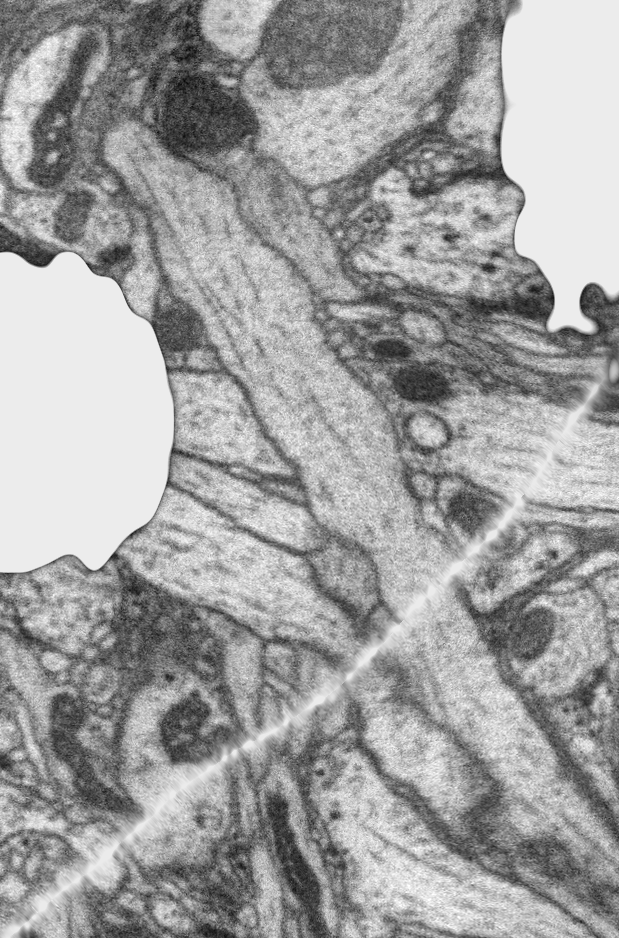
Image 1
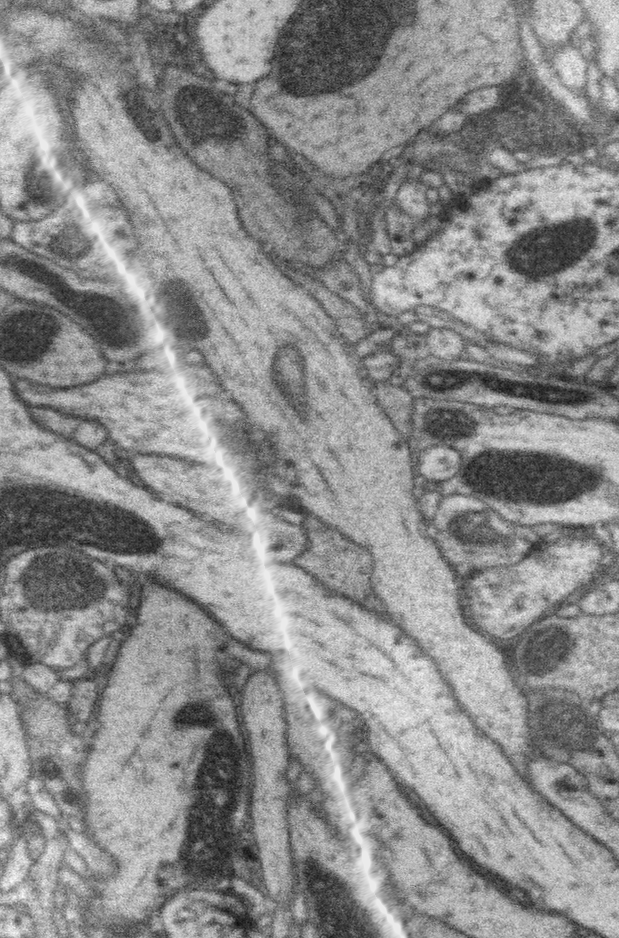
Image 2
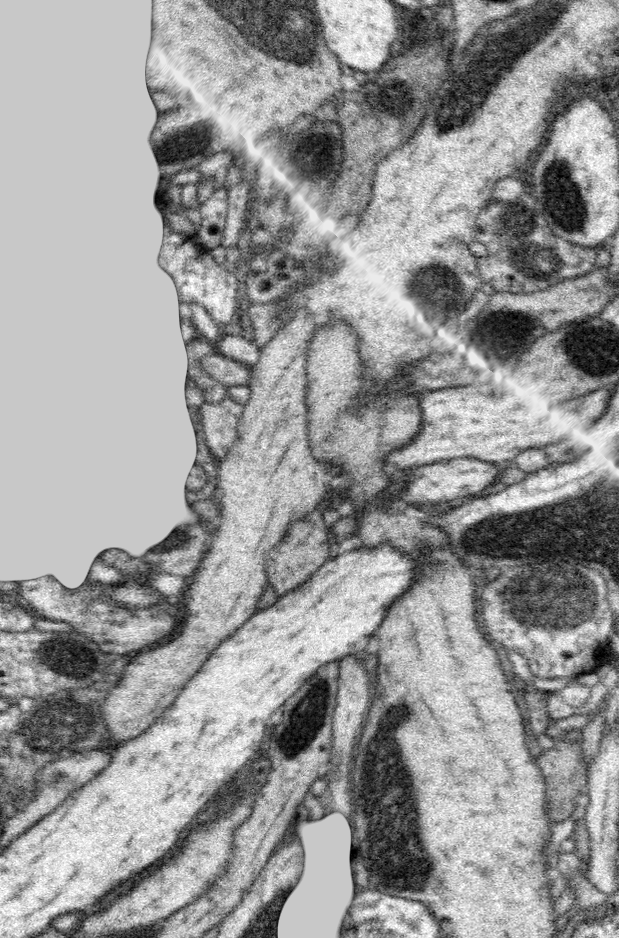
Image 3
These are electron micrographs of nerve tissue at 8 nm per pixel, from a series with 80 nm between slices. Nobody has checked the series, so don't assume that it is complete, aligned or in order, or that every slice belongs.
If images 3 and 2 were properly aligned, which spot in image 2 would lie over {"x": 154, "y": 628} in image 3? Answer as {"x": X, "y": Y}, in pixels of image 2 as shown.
{"x": 477, "y": 616}

